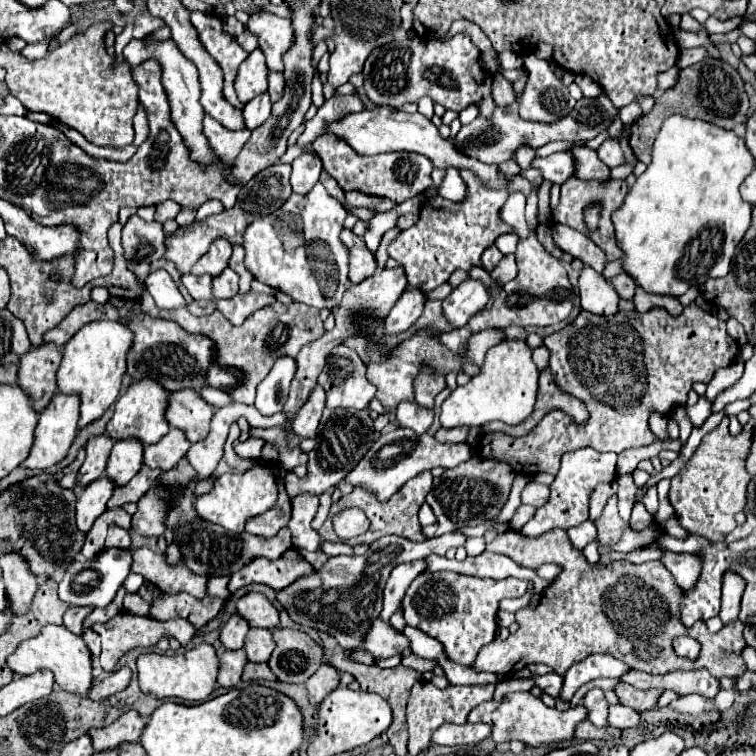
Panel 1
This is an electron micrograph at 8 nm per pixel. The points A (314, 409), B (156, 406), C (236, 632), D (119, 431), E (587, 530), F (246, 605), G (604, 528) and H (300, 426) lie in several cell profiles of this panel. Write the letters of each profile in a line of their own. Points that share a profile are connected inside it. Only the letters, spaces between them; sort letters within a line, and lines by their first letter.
A H
B D
C
E
F
G

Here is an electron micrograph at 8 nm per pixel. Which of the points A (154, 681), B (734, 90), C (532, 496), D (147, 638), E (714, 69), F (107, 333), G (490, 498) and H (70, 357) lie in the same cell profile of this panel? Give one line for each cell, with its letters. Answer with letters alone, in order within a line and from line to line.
A
B E
C
D
F H
G

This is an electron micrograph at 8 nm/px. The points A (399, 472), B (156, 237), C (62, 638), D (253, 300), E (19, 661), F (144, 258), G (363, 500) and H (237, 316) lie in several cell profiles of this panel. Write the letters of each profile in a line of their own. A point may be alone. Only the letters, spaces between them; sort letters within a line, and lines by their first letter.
A
B F
C E
D H
G

